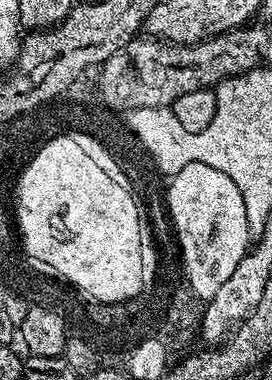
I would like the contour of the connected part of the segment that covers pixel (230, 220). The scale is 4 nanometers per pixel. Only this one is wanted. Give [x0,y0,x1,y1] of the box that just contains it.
[168,163,252,301]

